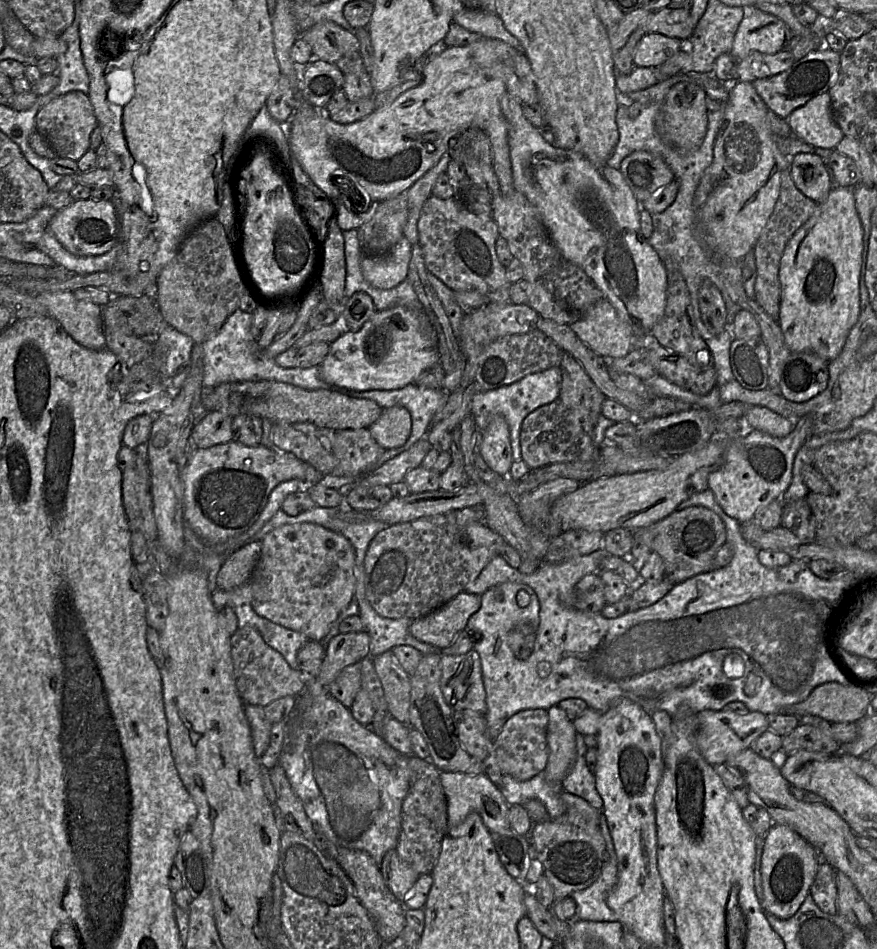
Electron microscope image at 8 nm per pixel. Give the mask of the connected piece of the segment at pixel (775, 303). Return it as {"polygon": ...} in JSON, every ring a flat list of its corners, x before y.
{"polygon":[[790,169,783,171,781,175,780,194,772,215,754,246,756,264,756,280,754,295,756,301,771,316,779,322,781,305,781,286,779,270,781,258,785,247,794,233,805,224,814,214,818,203,805,196,795,185]]}

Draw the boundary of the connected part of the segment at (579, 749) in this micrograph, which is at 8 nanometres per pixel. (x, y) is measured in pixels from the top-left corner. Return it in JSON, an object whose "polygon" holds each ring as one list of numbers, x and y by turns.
{"polygon":[[576,733,575,742,576,759,562,781,562,787,565,791,583,798,592,807,602,810,604,803,596,789,595,775,586,764,585,754,588,747,583,735]]}

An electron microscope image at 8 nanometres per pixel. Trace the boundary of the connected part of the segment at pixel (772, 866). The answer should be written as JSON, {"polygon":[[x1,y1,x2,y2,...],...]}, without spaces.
{"polygon":[[773,824,765,835,761,859,761,906,765,912,782,920,791,918,810,894,819,863,820,856,810,843,788,826]]}

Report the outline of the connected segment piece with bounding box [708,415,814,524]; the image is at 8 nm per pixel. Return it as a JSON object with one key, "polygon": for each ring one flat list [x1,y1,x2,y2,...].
{"polygon":[[806,415,795,419,794,430,787,436,777,438,765,432,746,429,726,442,722,462,708,477,708,488,712,490,715,499,722,510,740,524,752,520,755,514,775,499,780,499,792,480,794,459,804,442,813,434,813,416]]}

